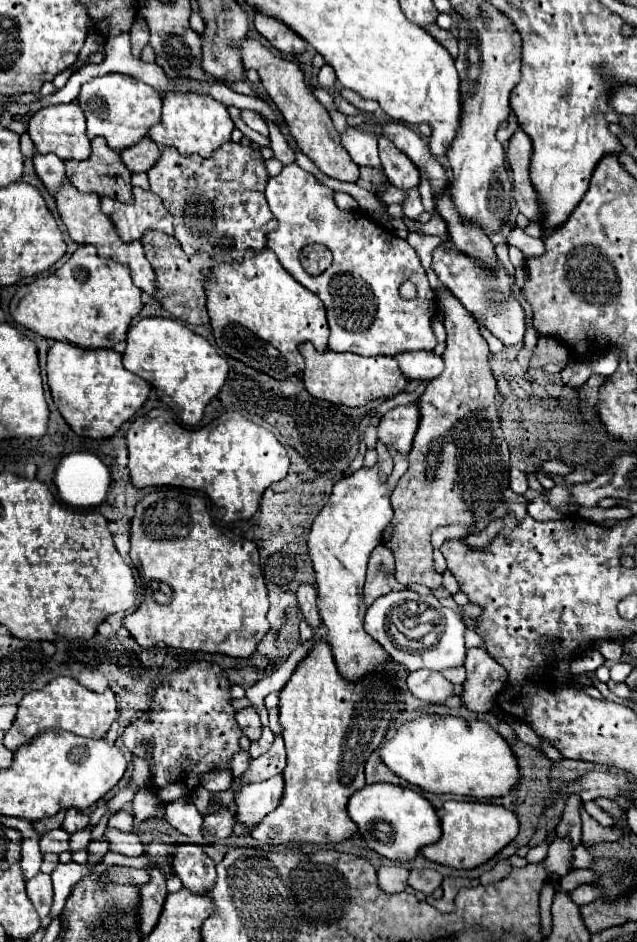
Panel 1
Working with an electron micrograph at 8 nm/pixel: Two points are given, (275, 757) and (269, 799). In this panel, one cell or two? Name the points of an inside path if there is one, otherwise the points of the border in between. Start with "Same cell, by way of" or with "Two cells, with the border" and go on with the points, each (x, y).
Two cells, with the border (236, 794), (243, 785), (266, 781), (271, 777), (282, 774)

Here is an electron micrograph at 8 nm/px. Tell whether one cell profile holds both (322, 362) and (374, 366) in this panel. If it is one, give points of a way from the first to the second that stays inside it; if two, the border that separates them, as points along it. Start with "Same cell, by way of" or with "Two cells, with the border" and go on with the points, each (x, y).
Same cell, by way of (366, 362)

